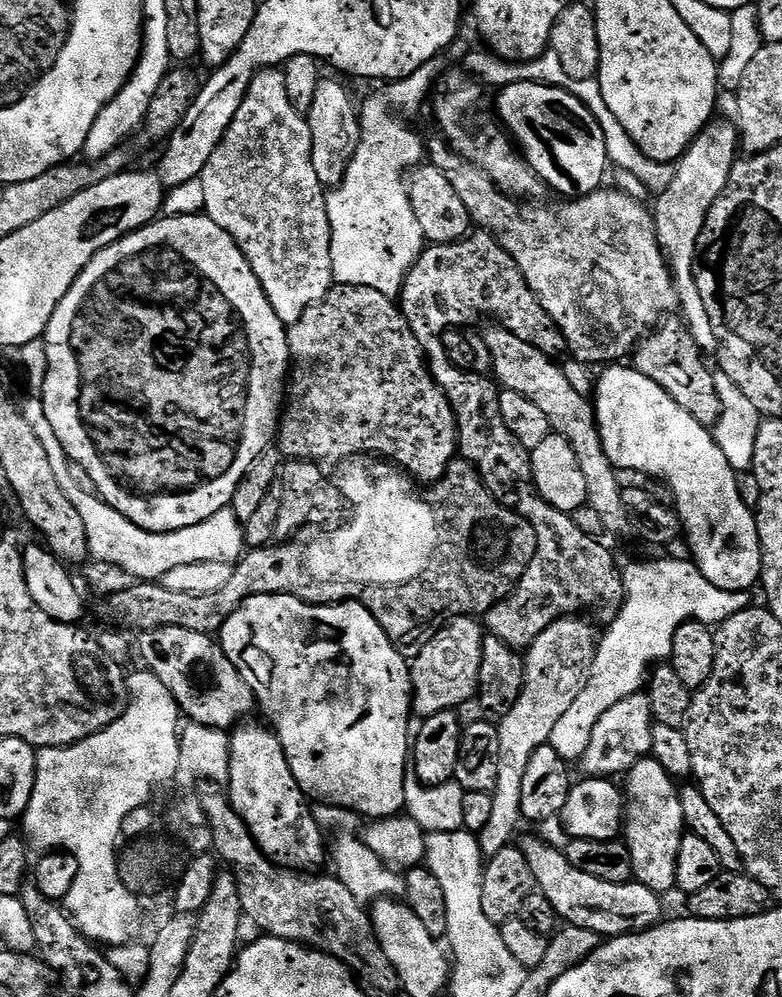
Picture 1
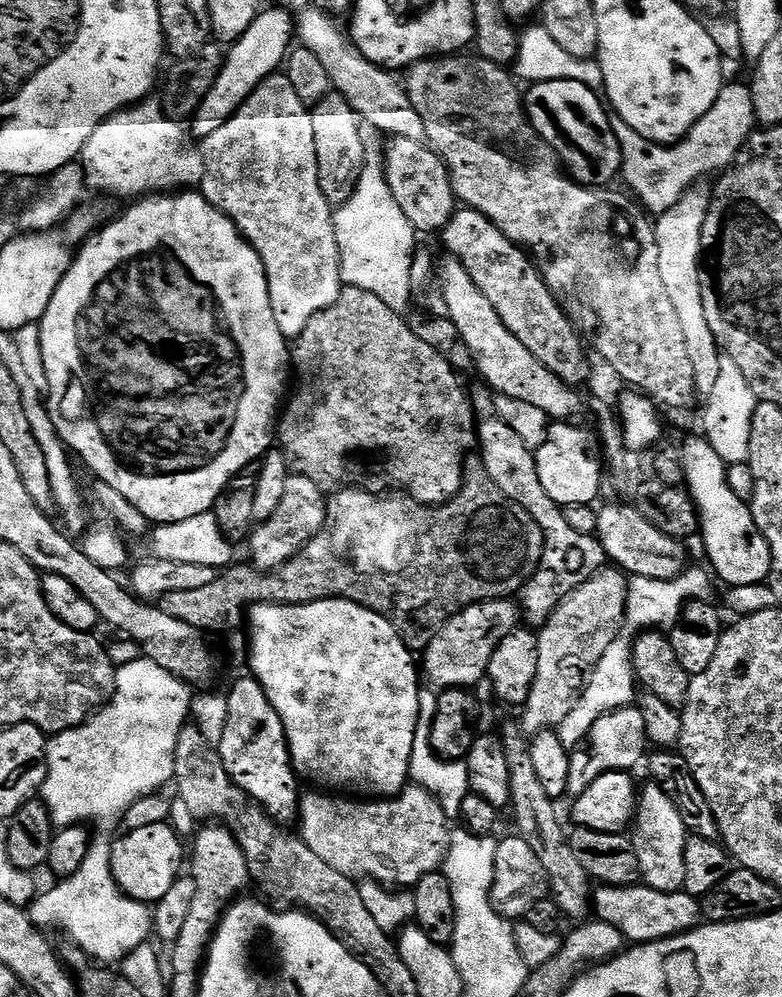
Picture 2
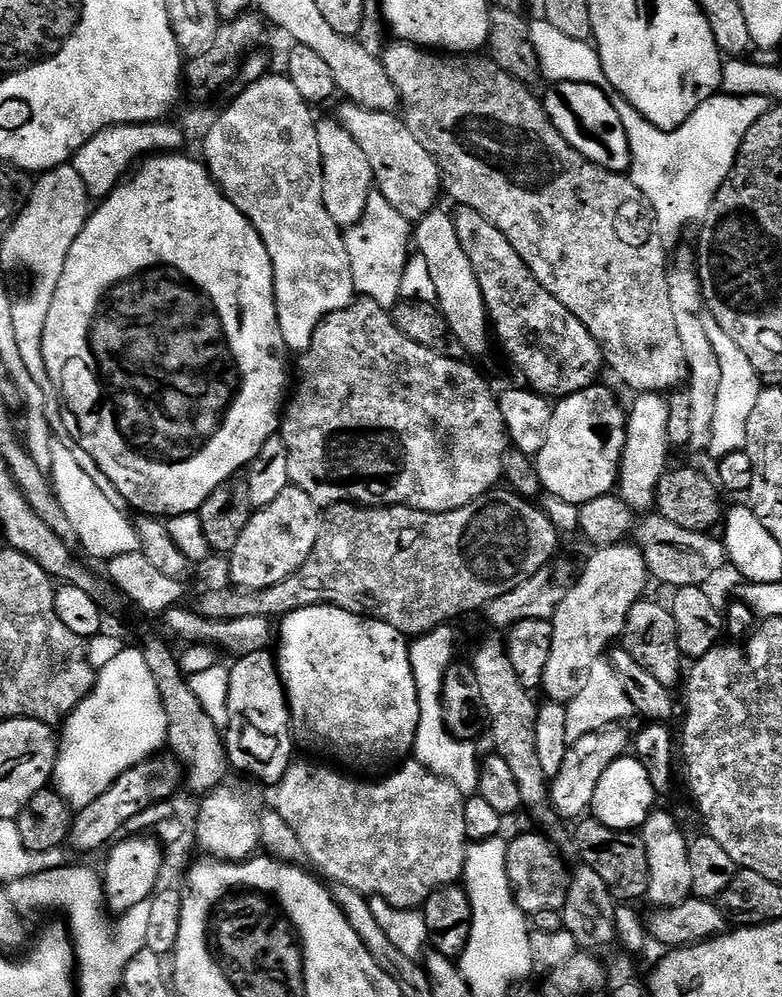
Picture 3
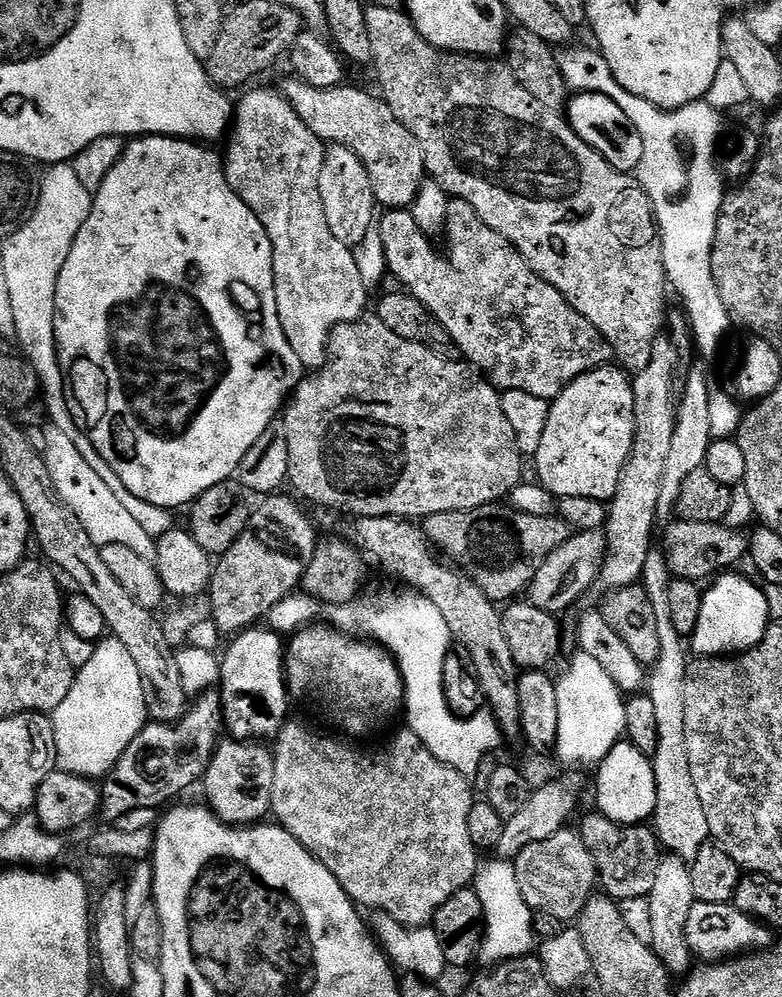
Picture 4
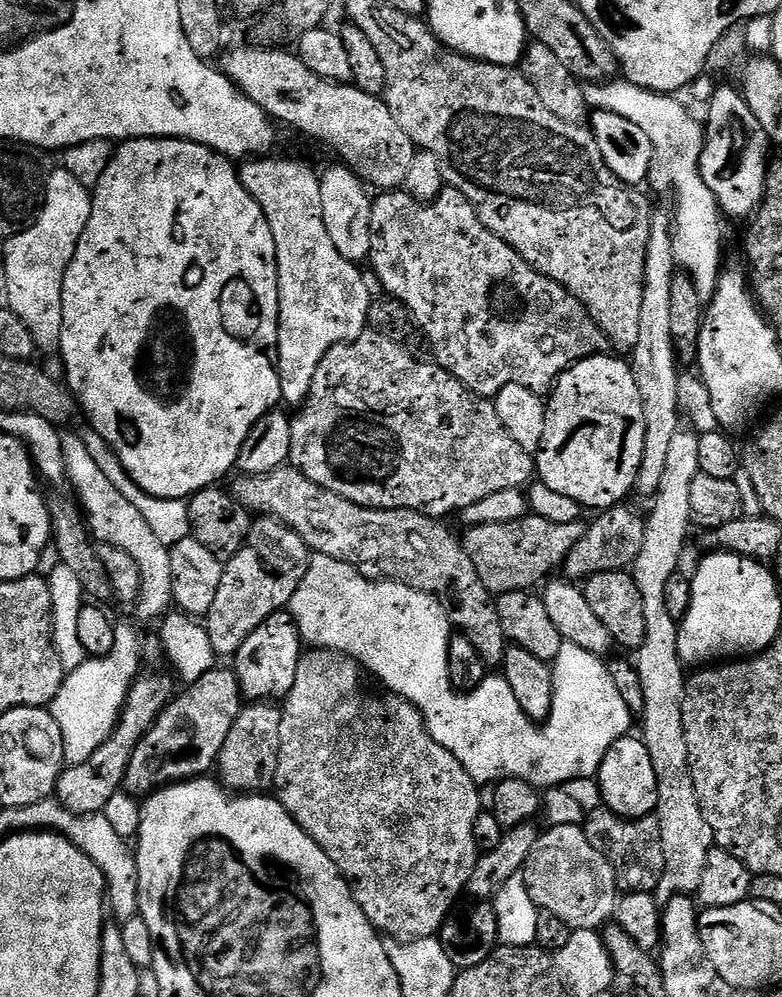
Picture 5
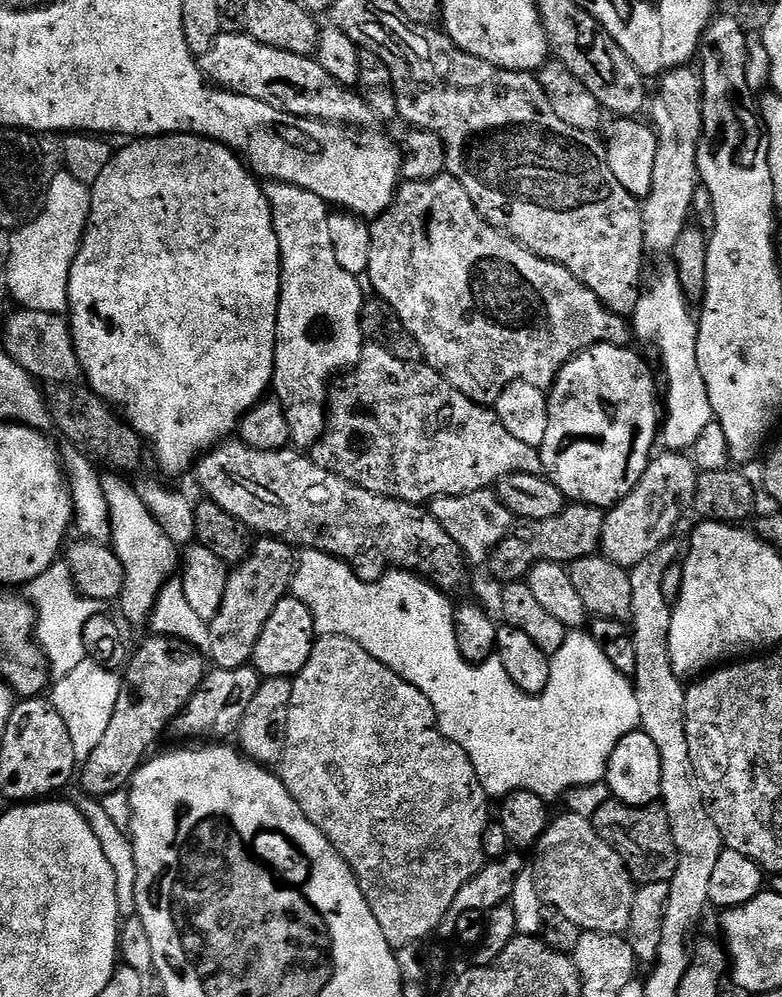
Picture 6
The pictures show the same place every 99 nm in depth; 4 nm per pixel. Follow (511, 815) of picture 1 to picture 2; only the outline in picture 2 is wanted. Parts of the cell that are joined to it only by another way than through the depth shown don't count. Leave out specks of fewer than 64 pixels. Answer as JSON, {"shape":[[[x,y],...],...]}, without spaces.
{"shape":[[[605,566],[594,573],[578,590],[574,590],[554,610],[552,617],[546,621],[538,632],[538,678],[534,678],[534,686],[530,690],[528,700],[522,705],[524,712],[518,719],[521,729],[529,737],[537,736],[539,732],[556,730],[560,723],[576,706],[584,692],[585,684],[598,666],[602,654],[620,634],[624,624],[629,577],[615,566]]]}

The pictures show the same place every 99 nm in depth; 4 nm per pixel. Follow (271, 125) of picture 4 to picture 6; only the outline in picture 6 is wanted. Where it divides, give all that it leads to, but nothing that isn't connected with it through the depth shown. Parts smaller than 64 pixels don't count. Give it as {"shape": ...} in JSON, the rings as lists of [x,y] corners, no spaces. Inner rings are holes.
{"shape":[[[268,182],[263,185],[263,190],[272,211],[272,225],[274,234],[278,234],[280,247],[280,301],[276,319],[276,357],[272,388],[275,399],[279,400],[280,405],[286,410],[291,443],[297,449],[311,450],[324,436],[328,419],[330,381],[337,374],[355,368],[360,355],[364,353],[366,337],[360,328],[360,315],[366,303],[365,285],[354,274],[342,270],[338,257],[334,255],[328,221],[330,206],[326,201],[318,198],[318,194],[310,194],[310,190],[302,190],[293,184]],[[319,324],[324,327],[324,332],[328,335],[325,340],[312,336],[312,331]]]}

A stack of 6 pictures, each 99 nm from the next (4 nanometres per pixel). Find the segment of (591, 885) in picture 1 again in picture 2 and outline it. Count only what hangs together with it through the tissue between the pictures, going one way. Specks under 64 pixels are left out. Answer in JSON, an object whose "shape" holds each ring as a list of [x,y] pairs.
{"shape":[[[641,882],[633,884],[630,888],[610,888],[600,886],[594,892],[594,916],[595,919],[606,922],[610,926],[618,926],[625,941],[633,945],[652,944],[655,940],[669,940],[672,936],[681,936],[683,932],[690,932],[693,928],[700,927],[702,917],[700,915],[700,900],[683,890],[678,892],[659,892]]]}

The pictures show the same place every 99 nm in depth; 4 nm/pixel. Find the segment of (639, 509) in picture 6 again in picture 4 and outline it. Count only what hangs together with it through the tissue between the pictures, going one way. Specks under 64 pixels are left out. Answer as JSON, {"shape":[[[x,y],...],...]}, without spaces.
{"shape":[[[603,531],[576,532],[569,535],[568,541],[554,550],[538,566],[538,574],[528,583],[527,603],[538,606],[553,614],[561,614],[572,608],[592,588],[592,583],[600,580],[600,569],[604,567],[604,556],[608,553],[608,538]]]}

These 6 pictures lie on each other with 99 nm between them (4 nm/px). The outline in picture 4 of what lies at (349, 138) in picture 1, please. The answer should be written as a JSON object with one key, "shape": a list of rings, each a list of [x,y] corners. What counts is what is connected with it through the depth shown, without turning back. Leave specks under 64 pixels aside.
{"shape":[[[331,145],[324,154],[318,190],[322,194],[322,210],[326,210],[326,223],[330,226],[330,234],[334,234],[334,238],[338,238],[338,242],[342,242],[347,248],[355,249],[362,242],[362,238],[366,238],[366,234],[373,231],[374,217],[378,212],[366,166],[362,166],[360,159],[346,145]]]}

